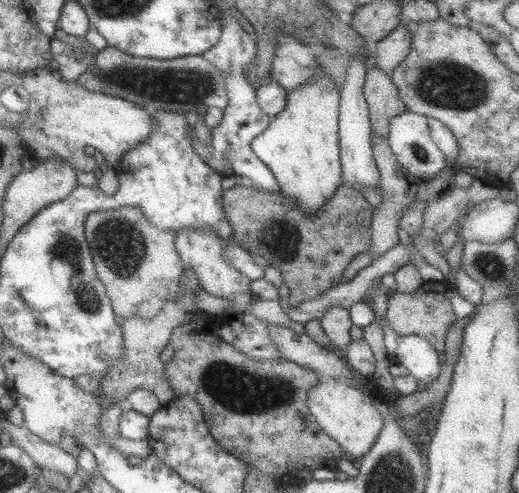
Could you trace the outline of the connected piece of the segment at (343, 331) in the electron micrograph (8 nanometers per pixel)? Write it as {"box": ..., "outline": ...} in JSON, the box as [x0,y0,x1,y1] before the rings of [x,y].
{"box":[319,306,352,352],"outline":[[[331,306],[331,308],[327,308],[327,311],[323,312],[319,323],[325,335],[333,342],[333,346],[337,347],[338,352],[345,351],[351,341],[349,328],[352,323],[349,319],[348,310]]]}

